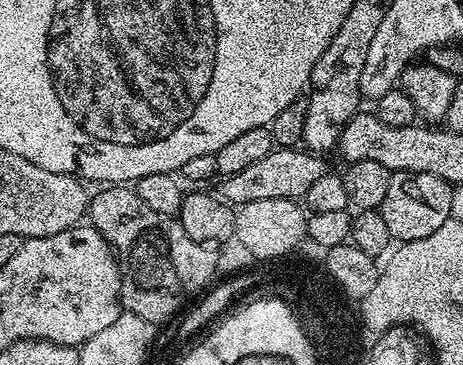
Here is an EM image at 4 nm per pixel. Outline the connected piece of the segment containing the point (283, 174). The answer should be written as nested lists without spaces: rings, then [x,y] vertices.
[[[300,147],[291,149],[273,148],[266,159],[258,159],[246,171],[238,171],[238,175],[223,178],[219,183],[218,193],[223,200],[233,207],[246,203],[259,203],[261,199],[297,199],[307,198],[310,187],[314,187],[317,179],[322,179],[326,171],[325,158],[318,153],[309,153]]]

